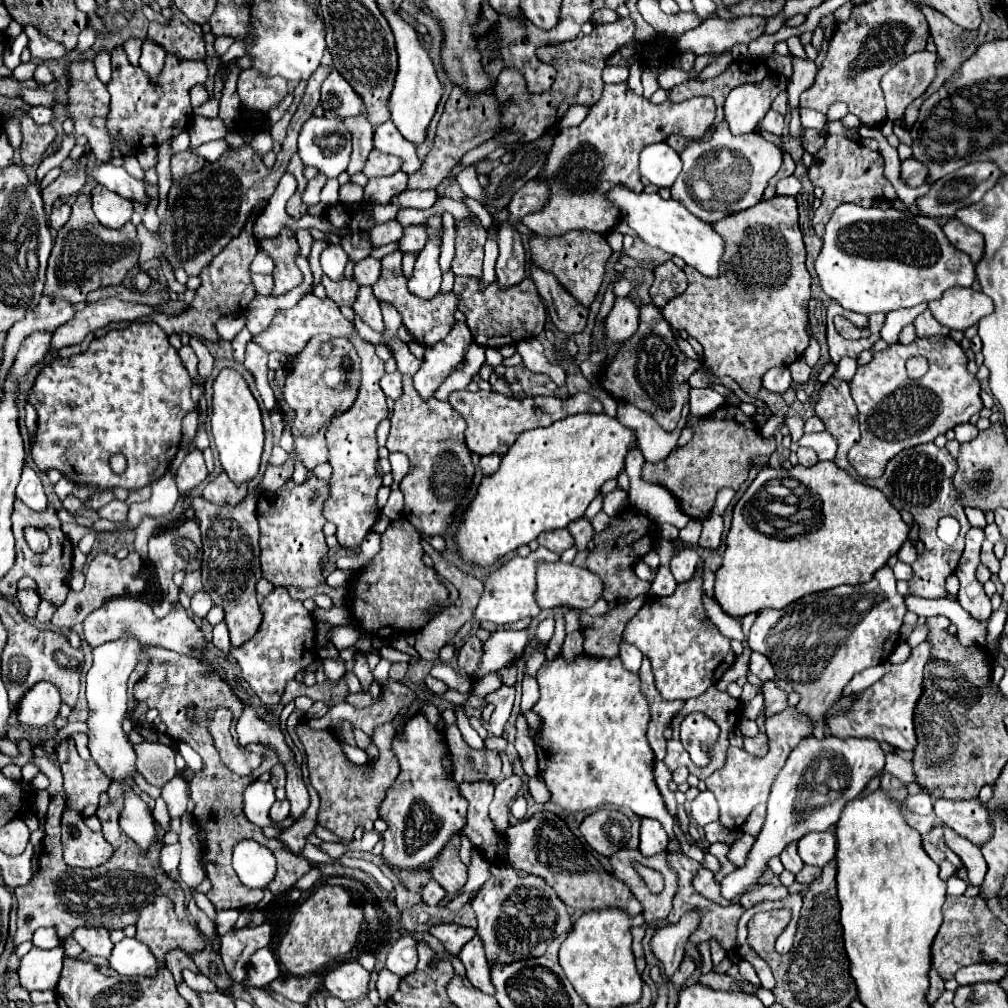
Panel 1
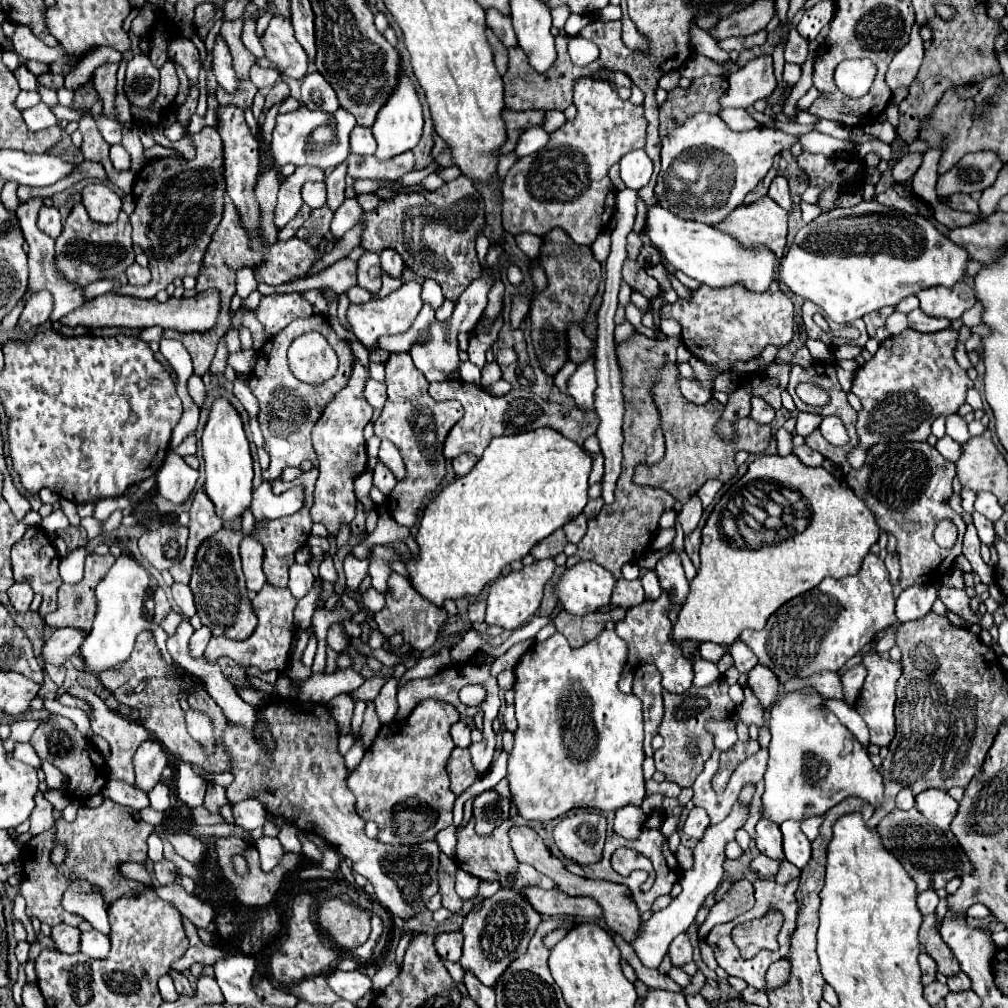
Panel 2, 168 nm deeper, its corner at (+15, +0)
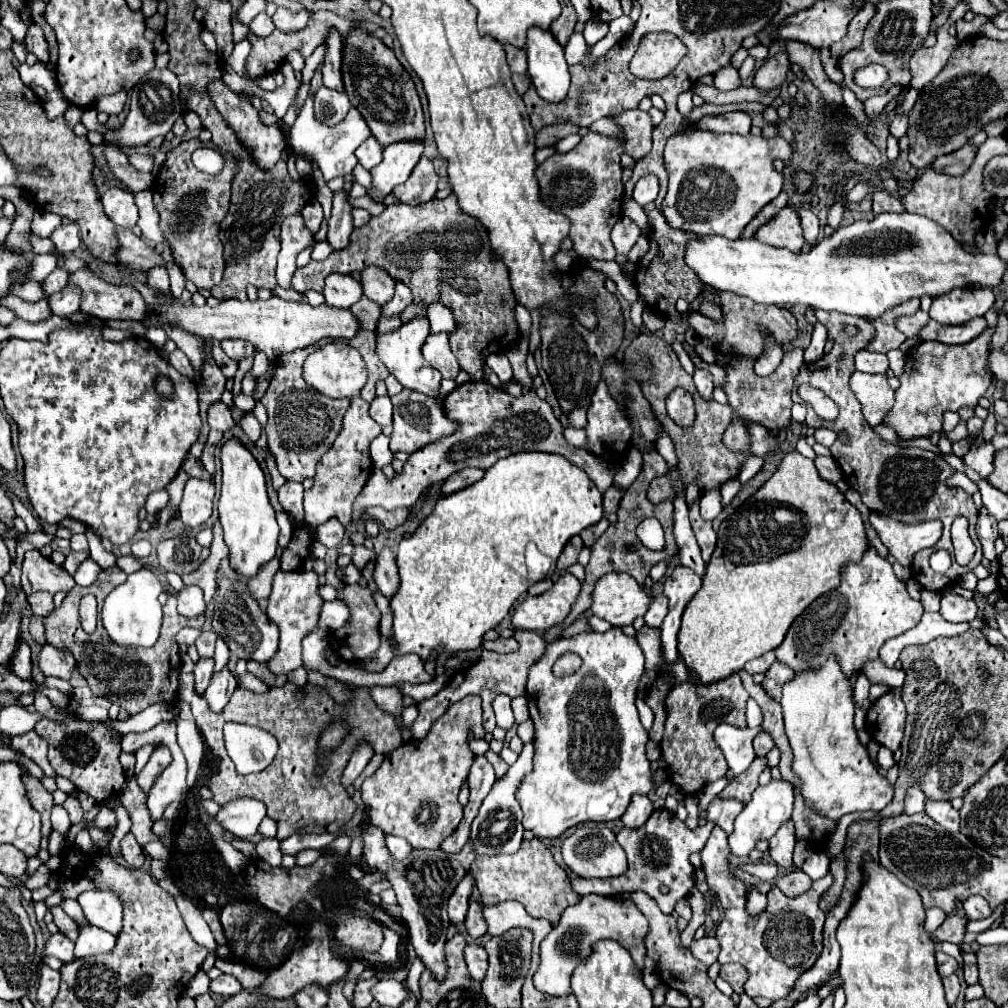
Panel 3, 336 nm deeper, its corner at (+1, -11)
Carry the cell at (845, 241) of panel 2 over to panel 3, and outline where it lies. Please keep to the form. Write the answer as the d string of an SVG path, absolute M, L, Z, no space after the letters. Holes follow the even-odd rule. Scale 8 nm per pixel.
M883 212L871 220L857 220L841 226L805 254L793 254L787 248L775 248L747 238L727 240L723 236L697 236L685 246L685 264L701 278L703 284L717 292L733 292L759 304L803 304L825 312L841 312L869 320L879 318L883 312L889 312L911 298L937 298L963 286L997 286L1007 268L997 254L971 254L937 222L909 212Z

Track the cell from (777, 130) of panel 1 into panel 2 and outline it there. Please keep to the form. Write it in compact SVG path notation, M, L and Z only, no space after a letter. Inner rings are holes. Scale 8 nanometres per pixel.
M721 109L719 117L729 125L733 131L745 131L755 129L759 123L745 111L745 109Z

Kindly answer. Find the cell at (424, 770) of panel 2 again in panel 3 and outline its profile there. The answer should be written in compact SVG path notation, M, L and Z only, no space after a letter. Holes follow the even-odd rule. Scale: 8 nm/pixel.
M467 696L451 704L447 708L447 714L435 720L429 734L423 740L407 740L403 742L403 746L385 754L377 772L371 778L367 778L361 786L361 792L363 792L361 798L363 798L369 822L379 826L385 834L403 836L413 848L439 848L441 842L455 832L455 828L463 818L463 806L459 804L457 794L475 758L475 754L467 746L469 732L473 732L473 736L477 738L485 736L485 730L481 726L481 698L477 696Z

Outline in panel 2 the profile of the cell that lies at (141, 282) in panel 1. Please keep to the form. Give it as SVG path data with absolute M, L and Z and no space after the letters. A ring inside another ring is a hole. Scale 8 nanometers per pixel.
M133 263L127 269L127 279L131 285L147 285L151 281L151 271L147 267L141 267L137 263Z

